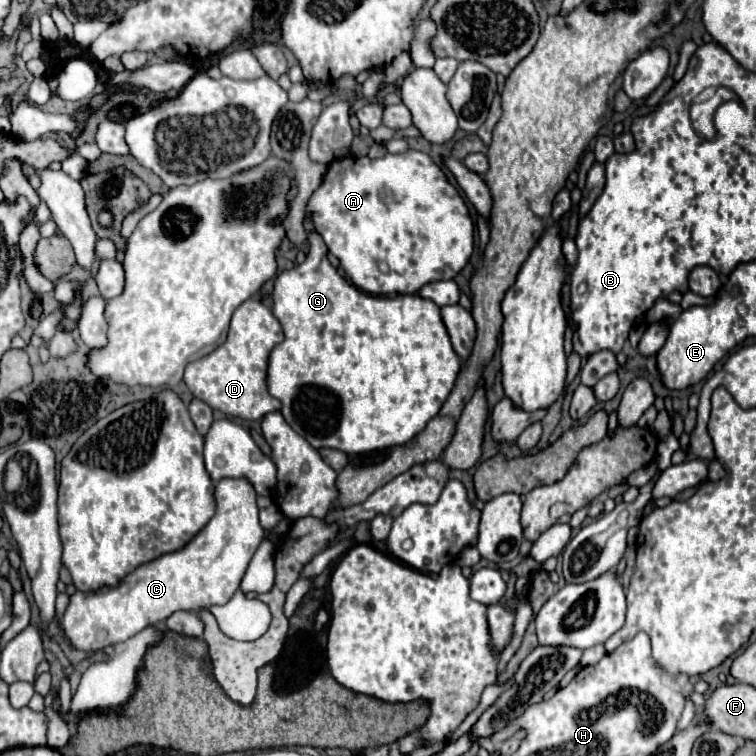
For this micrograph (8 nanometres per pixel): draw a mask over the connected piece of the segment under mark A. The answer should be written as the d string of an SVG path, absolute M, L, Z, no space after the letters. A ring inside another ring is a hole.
M414 149L400 155L386 153L380 159L344 157L332 161L306 211L312 213L316 231L324 237L328 251L338 257L346 277L370 295L410 295L432 281L454 279L474 251L474 223L464 199L432 157ZM382 261L388 265L386 273L378 269Z

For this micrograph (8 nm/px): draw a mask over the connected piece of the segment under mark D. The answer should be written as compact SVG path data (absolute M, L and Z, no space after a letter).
M252 297L234 311L226 343L220 345L210 355L186 367L184 383L188 385L196 399L208 403L212 409L222 411L224 415L242 419L262 419L268 413L280 411L280 401L268 393L266 371L270 351L282 341L284 333L272 309L266 307L260 299Z

